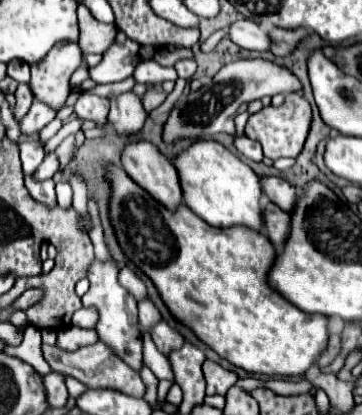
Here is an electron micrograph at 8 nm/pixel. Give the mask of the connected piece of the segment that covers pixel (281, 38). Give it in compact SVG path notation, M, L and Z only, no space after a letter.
M275 27L271 31L271 37L273 37L271 53L277 57L287 57L289 53L293 53L297 49L301 39L307 37L307 31L305 29L279 29L279 27Z

